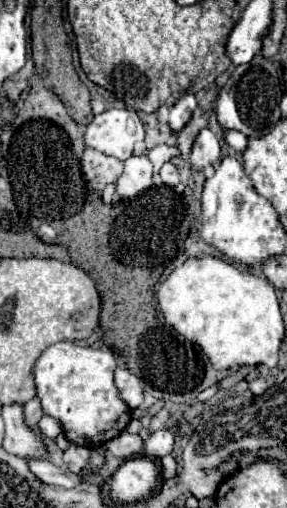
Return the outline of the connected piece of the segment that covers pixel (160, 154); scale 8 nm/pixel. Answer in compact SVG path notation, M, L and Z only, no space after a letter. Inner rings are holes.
M159 145L151 149L149 154L149 159L154 165L153 169L157 169L154 171L153 175L153 181L157 184L159 181L159 169L161 169L162 164L170 160L170 155L172 158L172 156L179 156L180 153L175 145Z

